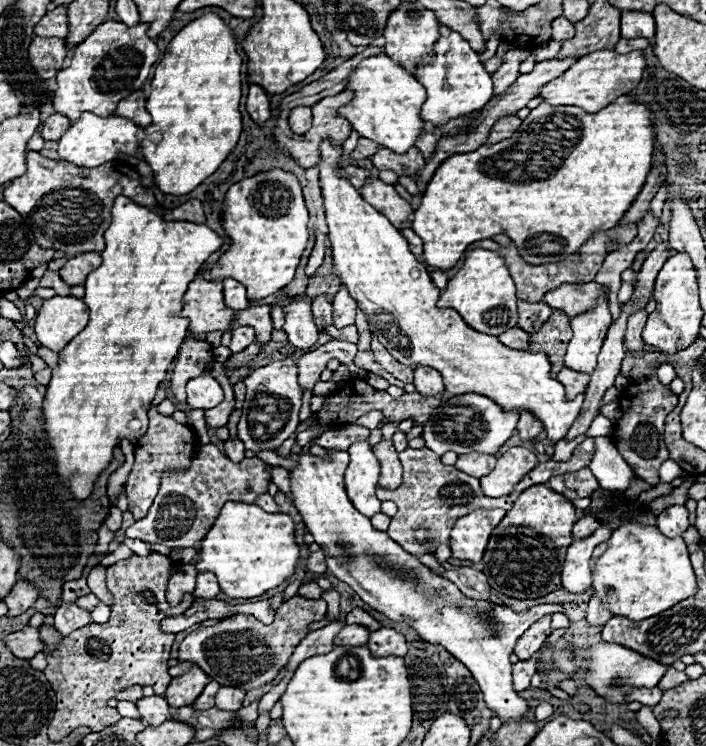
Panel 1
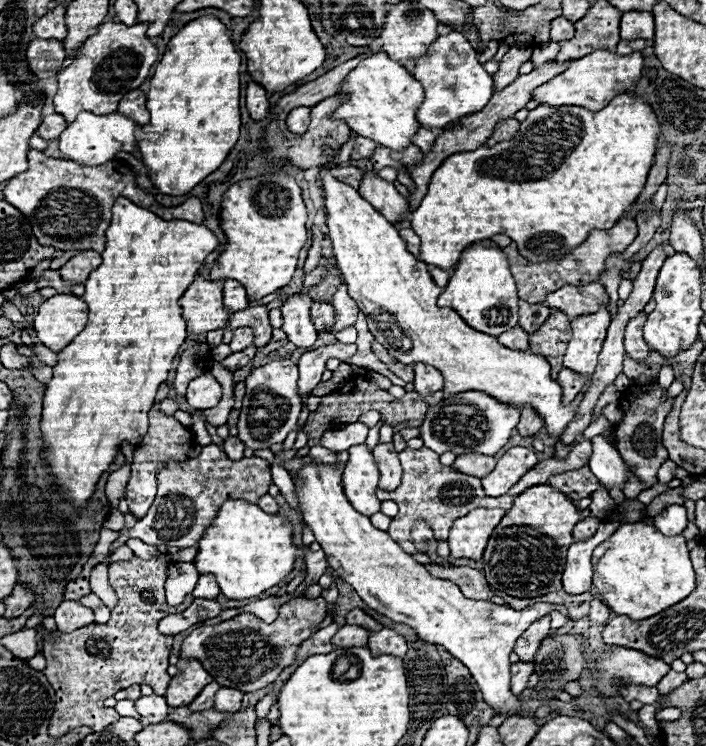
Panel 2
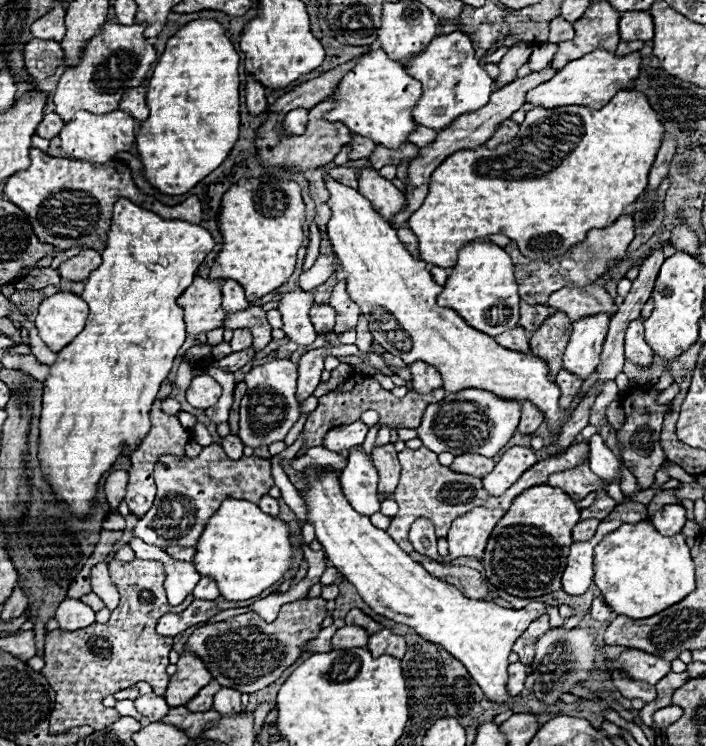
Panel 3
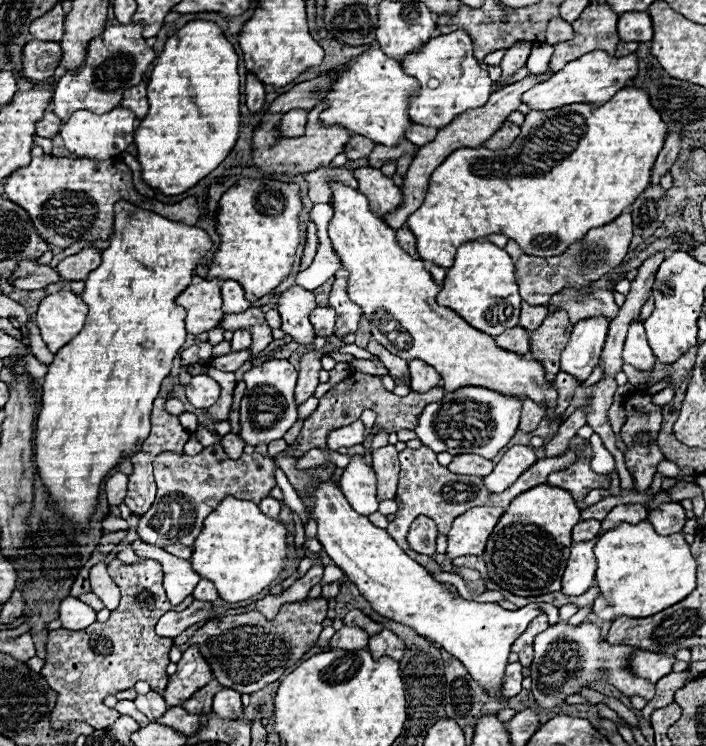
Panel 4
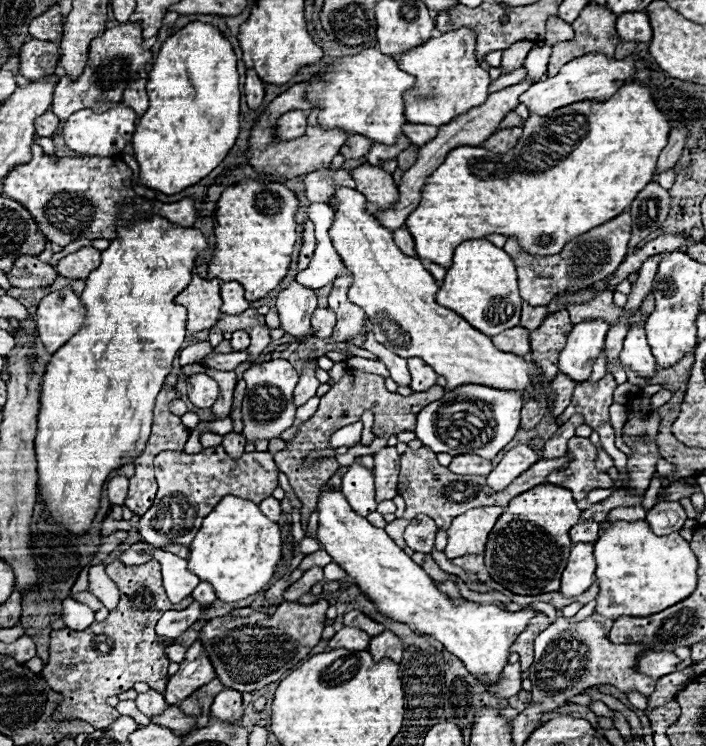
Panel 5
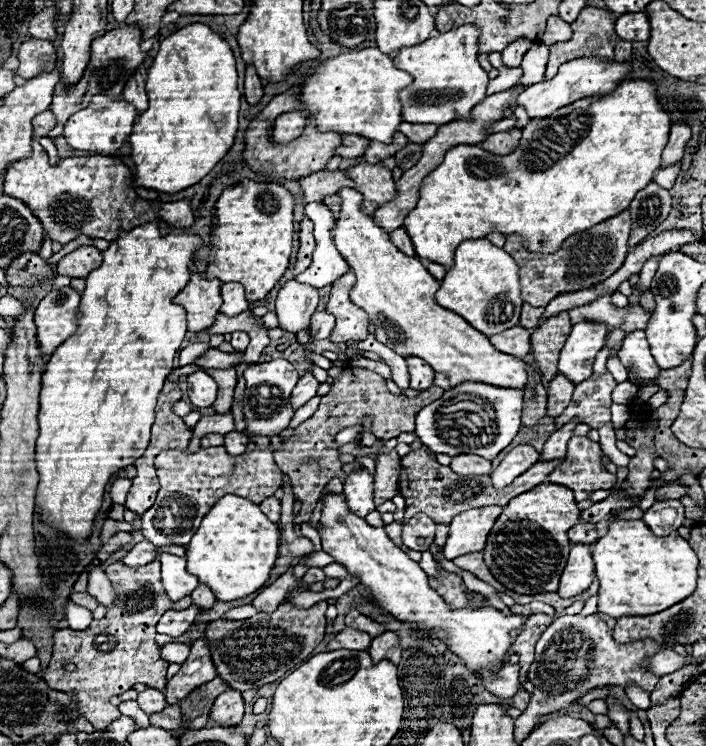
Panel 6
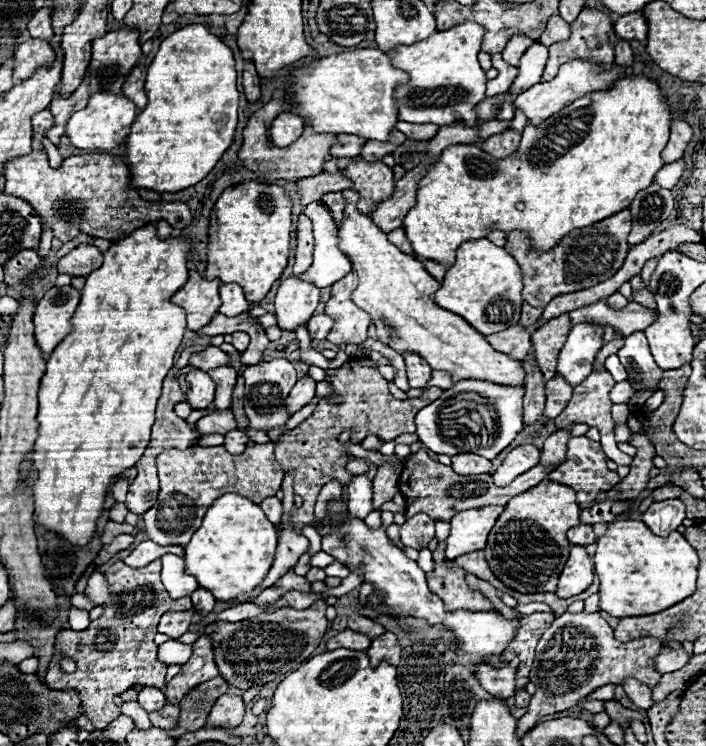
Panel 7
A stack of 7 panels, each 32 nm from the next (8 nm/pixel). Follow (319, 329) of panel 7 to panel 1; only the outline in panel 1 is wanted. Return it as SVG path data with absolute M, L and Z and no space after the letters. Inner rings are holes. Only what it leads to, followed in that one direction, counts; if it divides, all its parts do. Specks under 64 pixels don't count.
M324 294L312 298L312 314L314 314L318 328L322 328L324 324L332 324L332 306Z

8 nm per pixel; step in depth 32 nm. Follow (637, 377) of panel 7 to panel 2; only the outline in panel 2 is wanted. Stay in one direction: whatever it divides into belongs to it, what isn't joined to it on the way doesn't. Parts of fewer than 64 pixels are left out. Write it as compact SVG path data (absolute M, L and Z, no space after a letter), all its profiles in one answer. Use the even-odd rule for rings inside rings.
M640 312L638 316L634 316L628 322L628 328L626 328L626 356L634 358L634 360L644 360L650 354L646 342L642 340L644 324L646 324L646 314Z

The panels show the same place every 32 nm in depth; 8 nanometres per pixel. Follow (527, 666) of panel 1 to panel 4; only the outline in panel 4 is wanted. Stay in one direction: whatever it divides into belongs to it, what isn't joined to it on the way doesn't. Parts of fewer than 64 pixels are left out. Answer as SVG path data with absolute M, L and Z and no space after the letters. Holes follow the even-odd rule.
M514 662L506 668L506 698L512 698L520 694L522 690L522 680L524 680L524 668L520 662Z

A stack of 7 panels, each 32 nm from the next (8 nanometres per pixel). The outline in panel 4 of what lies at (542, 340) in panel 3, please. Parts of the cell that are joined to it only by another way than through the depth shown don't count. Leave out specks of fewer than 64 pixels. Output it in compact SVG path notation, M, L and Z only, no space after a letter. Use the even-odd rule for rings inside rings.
M564 310L554 312L548 316L538 330L530 336L530 352L538 362L546 366L546 380L554 382L556 374L560 372L560 354L570 338L572 324Z

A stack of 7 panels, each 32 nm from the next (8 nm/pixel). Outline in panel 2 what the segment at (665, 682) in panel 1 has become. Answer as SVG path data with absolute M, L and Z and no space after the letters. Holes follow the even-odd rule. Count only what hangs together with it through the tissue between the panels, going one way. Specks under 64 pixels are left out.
M670 670L660 682L658 682L658 688L661 699L668 694L668 690L672 690L672 688L676 688L676 686L680 686L680 684L684 684L688 680L688 676L684 674L684 672L674 672L674 670Z

